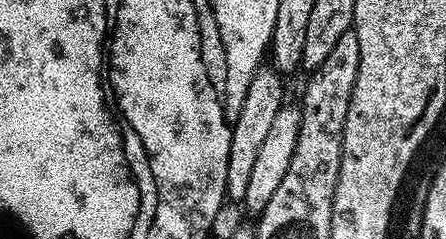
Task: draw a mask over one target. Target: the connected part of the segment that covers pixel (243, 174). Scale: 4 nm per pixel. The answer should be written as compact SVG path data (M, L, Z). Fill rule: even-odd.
M271 66L260 67L253 82L249 82L249 90L245 94L245 102L237 109L231 125L231 141L229 142L229 170L227 171L227 196L237 202L246 198L246 186L253 166L256 165L257 152L272 128L273 118L285 103L283 82L277 76L276 69Z

